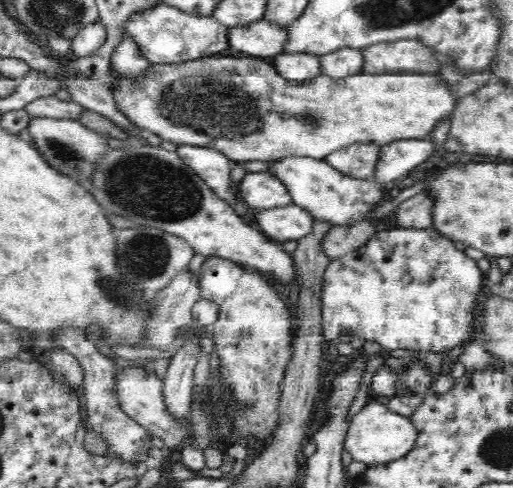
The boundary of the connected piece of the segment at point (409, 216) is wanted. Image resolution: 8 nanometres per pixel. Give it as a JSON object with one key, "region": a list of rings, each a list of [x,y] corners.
{"region":[[[416,194],[403,201],[395,217],[400,227],[428,228],[432,225],[432,202],[426,194]]]}

